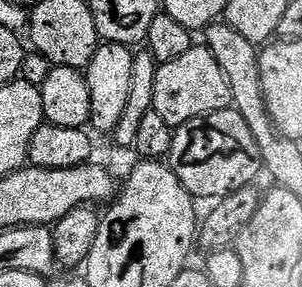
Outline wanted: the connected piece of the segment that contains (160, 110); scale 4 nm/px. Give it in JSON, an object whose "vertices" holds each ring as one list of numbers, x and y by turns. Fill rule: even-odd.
{"vertices":[[194,47,180,59,158,65,155,73,153,111,161,115,168,125,176,127,196,117,223,111,232,104,233,97,227,75,223,73,215,55,208,48]]}

